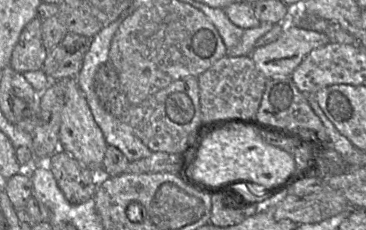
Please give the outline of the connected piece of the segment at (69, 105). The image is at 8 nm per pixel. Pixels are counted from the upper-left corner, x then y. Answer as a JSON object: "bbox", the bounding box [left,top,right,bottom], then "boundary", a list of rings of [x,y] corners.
{"bbox":[56,78,108,175],"boundary":[[[67,78],[56,81],[64,81],[64,106],[61,112],[61,125],[59,130],[59,149],[67,152],[74,159],[80,162],[85,167],[92,170],[98,175],[102,170],[102,162],[105,156],[108,144],[104,138],[104,135],[94,120],[94,117],[90,111],[86,98],[78,86],[76,78]]]}

